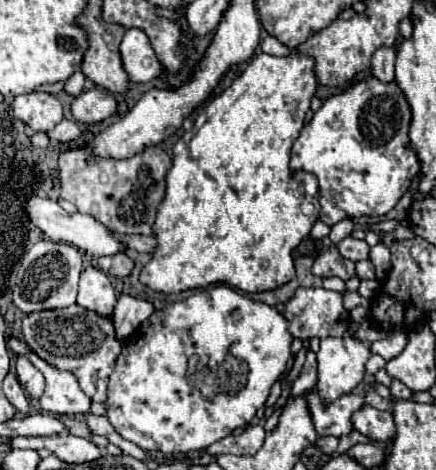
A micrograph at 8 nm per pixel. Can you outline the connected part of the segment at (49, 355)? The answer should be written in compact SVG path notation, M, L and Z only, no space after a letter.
M78 304L54 310L30 312L22 320L22 334L26 344L46 362L56 364L60 370L70 370L80 380L82 390L92 402L106 402L108 378L114 370L118 354L124 350L126 340L116 338L112 316L100 316Z

